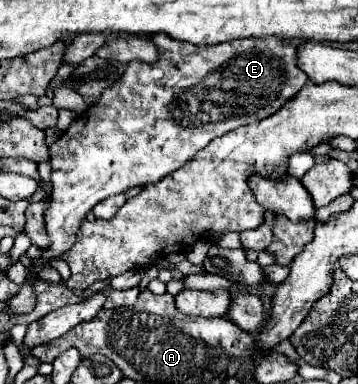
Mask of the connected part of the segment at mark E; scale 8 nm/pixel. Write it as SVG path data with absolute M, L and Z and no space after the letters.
M156 33L152 43L158 49L158 61L128 63L124 75L114 85L104 89L100 101L90 107L88 113L76 117L68 131L64 131L62 137L50 147L52 195L50 209L46 213L46 229L52 245L50 249L44 249L46 257L60 257L72 247L80 219L84 219L98 201L116 193L124 193L134 185L160 181L190 161L212 139L274 115L308 81L306 73L296 65L296 47L284 43L278 37L236 39L220 45L192 45L172 41L166 33Z

